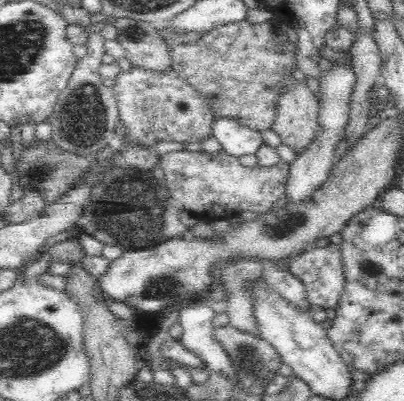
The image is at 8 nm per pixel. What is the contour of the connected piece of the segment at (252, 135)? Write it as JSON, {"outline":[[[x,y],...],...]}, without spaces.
{"outline":[[[219,118],[213,125],[213,135],[229,155],[253,155],[264,142],[261,133],[228,118]]]}

